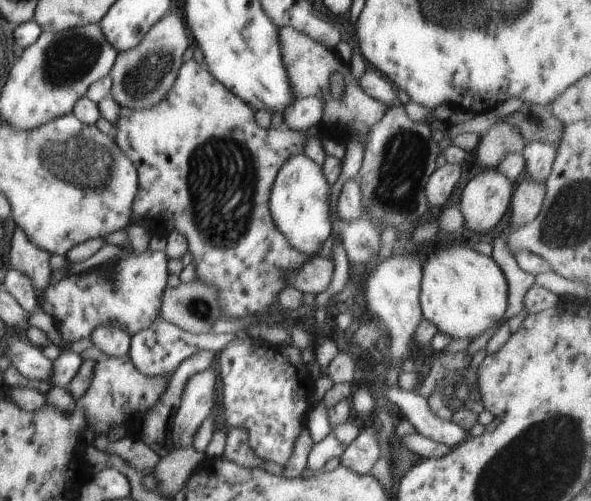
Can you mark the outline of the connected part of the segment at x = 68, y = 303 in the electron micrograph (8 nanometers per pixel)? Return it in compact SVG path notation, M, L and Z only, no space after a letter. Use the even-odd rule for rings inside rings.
M146 249L141 254L136 251L128 250L125 258L108 260L102 266L103 269L109 269L108 275L103 269L91 269L86 273L79 273L77 276L62 276L56 284L49 283L39 294L38 304L49 316L54 317L57 322L57 328L66 343L81 340L81 338L90 338L93 331L98 326L110 326L122 328L133 336L140 330L148 329L160 317L162 298L167 288L167 262L168 258L164 251L150 251Z

